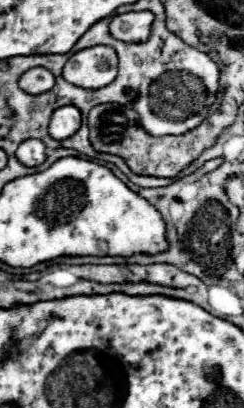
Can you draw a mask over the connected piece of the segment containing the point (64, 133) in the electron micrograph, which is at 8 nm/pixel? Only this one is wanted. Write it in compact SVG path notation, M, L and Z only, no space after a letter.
M62 106L50 118L50 136L54 140L66 140L80 128L80 110L76 106Z

